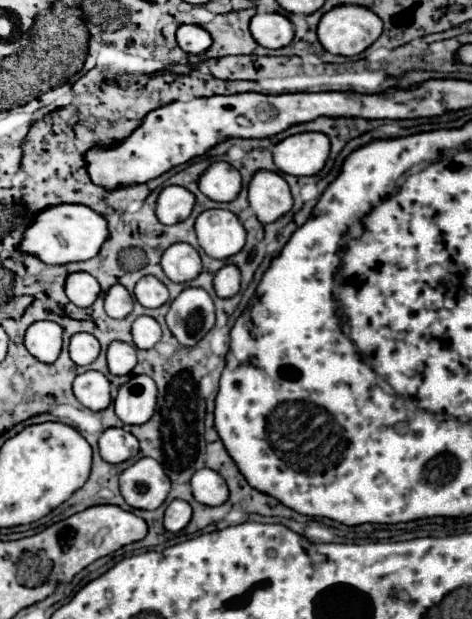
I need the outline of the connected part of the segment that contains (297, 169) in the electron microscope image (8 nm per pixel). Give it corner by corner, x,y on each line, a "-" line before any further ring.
298,133
274,145
272,155
280,173
318,175
330,155
330,139
322,133

